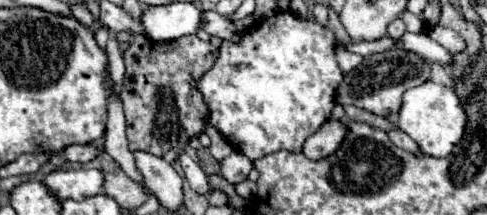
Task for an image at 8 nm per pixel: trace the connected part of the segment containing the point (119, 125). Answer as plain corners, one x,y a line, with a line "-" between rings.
106,78
106,86
108,86
108,92
110,92
110,100
108,100
108,126
106,126
106,134
104,134
104,150
120,164
120,168
126,172
126,176
130,176
134,182
142,184
144,192
148,192
148,188
146,188
146,184
144,184
144,176
140,174
140,170
138,170
138,166
136,166
136,160
134,160
132,152
128,150
128,140
126,140
126,132
124,132
126,120
124,120
124,112
122,112
120,100
118,100
118,98
112,94
112,90
110,90
110,78

